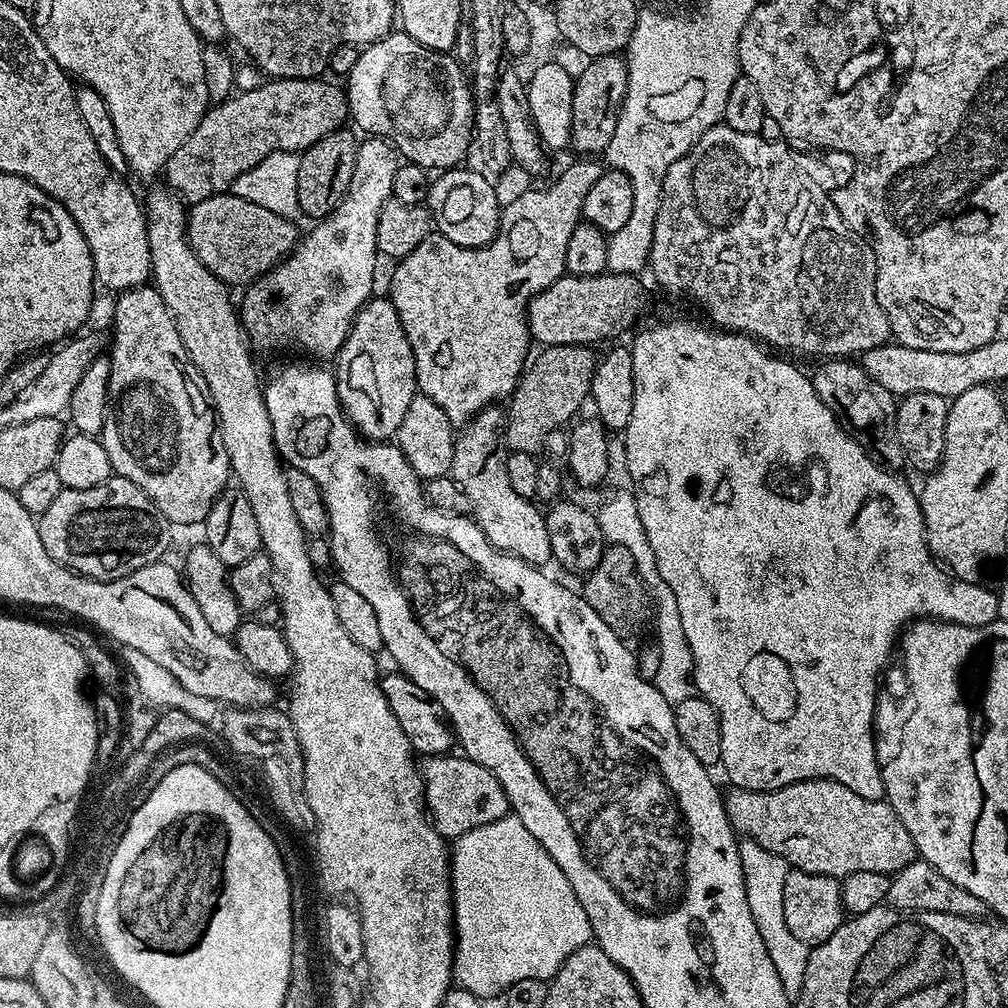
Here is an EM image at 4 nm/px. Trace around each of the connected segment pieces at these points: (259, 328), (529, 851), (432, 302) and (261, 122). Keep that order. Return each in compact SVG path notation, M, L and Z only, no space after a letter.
M368 138L368 140L359 145L356 149L356 165L354 166L354 178L350 178L350 186L346 190L346 194L342 198L340 205L334 211L325 216L323 220L313 223L312 229L308 232L308 237L301 239L296 247L292 249L284 260L281 260L271 272L267 272L265 276L258 280L252 281L248 292L244 296L244 301L239 301L238 315L241 325L249 337L253 341L257 340L264 348L288 348L293 344L300 352L305 352L305 357L320 358L316 356L335 357L339 353L340 347L346 342L346 338L352 329L352 323L356 321L356 313L368 303L372 292L372 279L376 276L376 260L378 261L378 253L376 251L376 230L378 228L378 214L382 210L382 206L387 200L392 199L392 187L394 186L394 174L398 167L398 153L387 140L383 138Z
M509 814L498 818L498 822L490 822L486 826L478 826L466 834L455 837L454 843L450 848L450 859L452 862L452 914L454 917L454 980L461 988L465 988L470 994L487 998L487 996L499 997L514 982L522 982L522 978L538 978L545 982L551 981L556 971L584 944L593 939L590 918L586 918L586 910L582 910L582 902L574 894L570 882L566 882L566 874L558 870L558 862L546 854L546 850L522 826L522 822L515 814Z
M576 159L580 160L574 161L548 189L532 188L514 197L509 204L507 201L500 214L500 228L485 248L463 248L450 242L450 238L430 234L410 254L399 257L397 264L400 265L392 272L390 299L414 350L416 387L442 406L454 426L467 424L476 413L500 402L496 400L503 396L504 399L511 397L516 391L529 359L528 304L533 296L565 275L570 234L581 223L586 194L590 194L602 171L599 159Z
M324 78L311 80L281 80L269 79L261 83L259 88L251 88L245 92L237 91L222 100L213 103L205 112L202 122L194 126L194 134L174 150L168 159L168 165L162 170L162 176L167 187L171 188L181 200L189 205L202 202L211 196L217 196L229 191L232 183L242 174L249 172L258 162L262 162L271 152L303 153L314 142L321 140L326 134L337 131L343 120L349 119L348 97L345 89L336 84L327 84Z

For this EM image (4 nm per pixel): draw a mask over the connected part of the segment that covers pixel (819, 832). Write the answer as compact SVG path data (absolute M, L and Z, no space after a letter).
M795 780L790 786L769 792L755 792L735 786L729 789L729 792L723 793L724 809L733 832L758 842L758 846L766 846L770 854L778 854L778 858L782 858L797 872L837 878L858 874L858 870L895 874L918 859L910 830L902 826L902 818L894 814L887 799L862 798L862 794L854 794L850 786L842 786L842 782L837 780Z

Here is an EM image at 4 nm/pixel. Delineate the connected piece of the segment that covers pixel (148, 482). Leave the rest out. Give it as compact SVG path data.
M129 288L115 298L116 321L112 324L113 344L112 340L110 344L108 413L98 439L106 450L106 458L110 458L113 473L137 484L156 503L158 510L162 510L169 524L203 525L214 502L229 487L232 471L216 419L216 409L204 387L204 378L198 366L194 366L190 354L186 354L178 326L157 288Z

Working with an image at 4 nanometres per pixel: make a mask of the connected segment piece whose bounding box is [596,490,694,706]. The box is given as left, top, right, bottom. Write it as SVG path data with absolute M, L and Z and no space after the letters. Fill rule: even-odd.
M630 490L616 492L596 512L596 521L602 530L605 541L609 545L621 544L627 548L634 560L636 573L639 574L644 589L648 591L648 599L654 605L654 628L656 624L656 638L654 644L658 648L658 670L654 679L658 694L666 698L666 702L673 706L681 702L694 692L692 678L692 651L690 642L686 638L686 630L682 630L682 614L678 614L678 598L674 598L674 590L666 586L666 580L657 569L657 559L651 549L649 539L646 538L645 528L638 515L635 493Z

